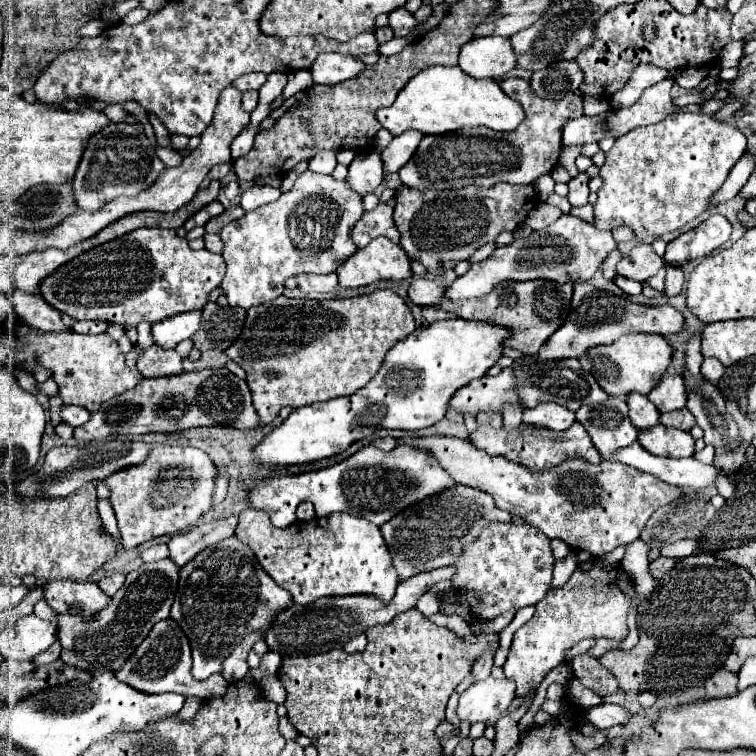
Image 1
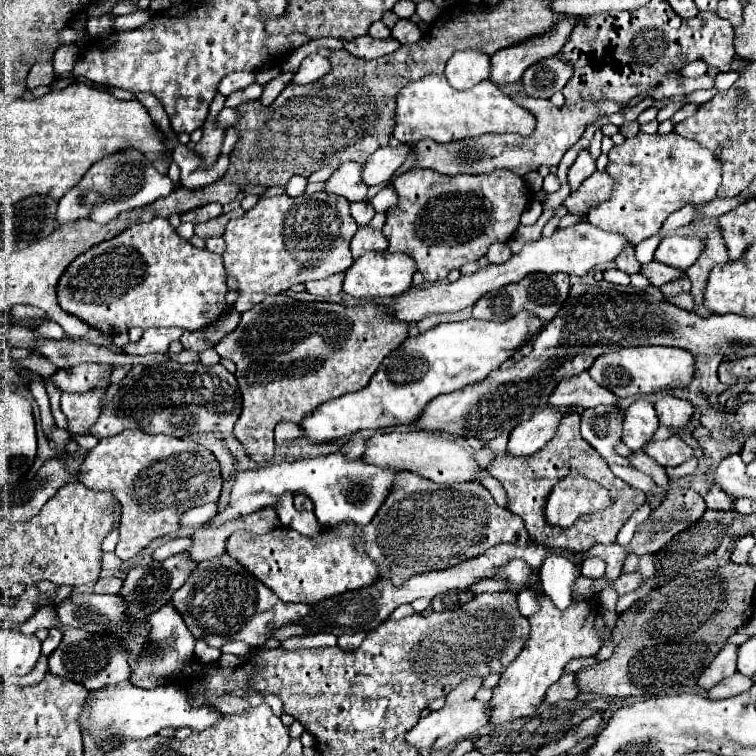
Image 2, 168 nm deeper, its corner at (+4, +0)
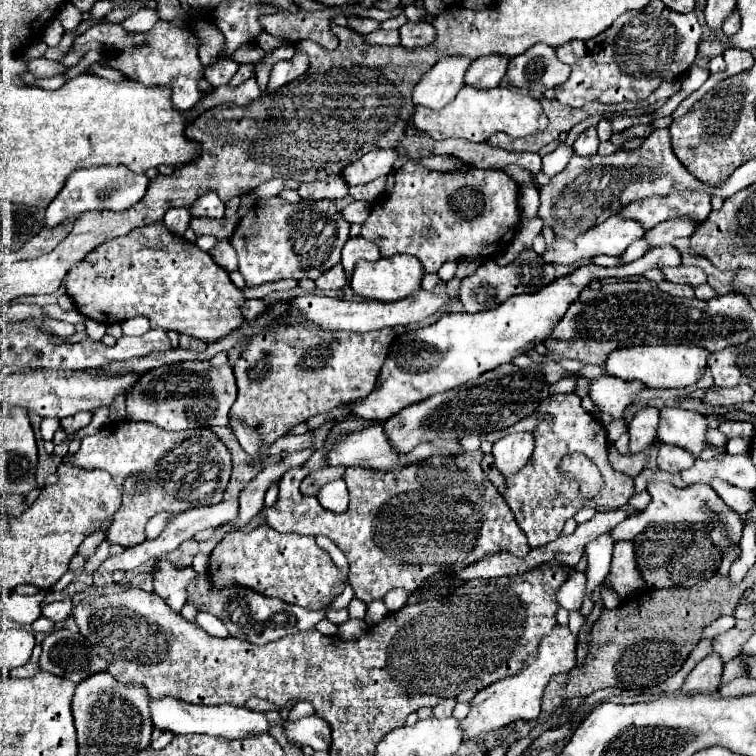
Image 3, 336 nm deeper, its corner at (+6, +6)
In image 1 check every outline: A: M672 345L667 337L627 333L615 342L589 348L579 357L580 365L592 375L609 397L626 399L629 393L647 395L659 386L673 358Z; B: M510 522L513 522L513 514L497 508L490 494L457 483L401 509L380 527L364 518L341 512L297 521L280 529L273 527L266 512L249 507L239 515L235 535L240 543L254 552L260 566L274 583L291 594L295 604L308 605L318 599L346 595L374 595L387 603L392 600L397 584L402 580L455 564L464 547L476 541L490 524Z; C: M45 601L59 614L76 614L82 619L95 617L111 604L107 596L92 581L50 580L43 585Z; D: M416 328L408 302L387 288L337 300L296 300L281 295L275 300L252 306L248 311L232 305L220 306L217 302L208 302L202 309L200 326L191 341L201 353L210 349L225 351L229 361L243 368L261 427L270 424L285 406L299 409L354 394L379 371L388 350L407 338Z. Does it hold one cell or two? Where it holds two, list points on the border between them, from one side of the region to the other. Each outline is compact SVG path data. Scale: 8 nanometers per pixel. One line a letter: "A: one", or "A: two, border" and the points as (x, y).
A: one
B: two, border (379, 527), (378, 529), (383, 537), (392, 567), (400, 581)
C: one
D: two, border (247, 311), (239, 331), (239, 336), (225, 351)

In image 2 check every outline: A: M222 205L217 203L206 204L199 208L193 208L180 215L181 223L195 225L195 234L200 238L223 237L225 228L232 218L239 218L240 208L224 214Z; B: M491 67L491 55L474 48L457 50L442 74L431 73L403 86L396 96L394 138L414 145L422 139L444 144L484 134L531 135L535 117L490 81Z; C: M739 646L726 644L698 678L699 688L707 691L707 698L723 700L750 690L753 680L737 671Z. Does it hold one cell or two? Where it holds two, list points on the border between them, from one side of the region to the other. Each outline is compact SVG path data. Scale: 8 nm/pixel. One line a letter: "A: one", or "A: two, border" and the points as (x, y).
A: two, border (222, 213), (208, 219), (195, 225)
B: two, border (443, 73), (444, 77), (457, 89), (467, 89), (484, 79), (489, 79)
C: two, border (736, 670), (721, 680), (706, 690)

